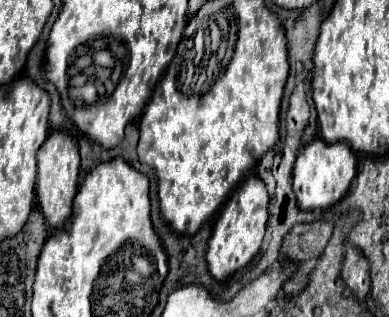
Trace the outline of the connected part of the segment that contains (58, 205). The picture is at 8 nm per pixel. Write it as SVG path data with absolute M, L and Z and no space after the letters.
M53 130L37 152L39 178L37 178L37 202L49 226L61 228L71 216L71 204L79 184L79 146L63 130Z

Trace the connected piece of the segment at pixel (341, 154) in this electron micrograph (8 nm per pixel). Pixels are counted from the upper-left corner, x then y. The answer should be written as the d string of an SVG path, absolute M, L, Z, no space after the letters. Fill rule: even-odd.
M313 138L305 148L301 148L293 164L293 192L297 196L299 208L319 210L333 206L337 200L345 196L355 174L357 174L357 156L347 142L325 144L325 140L321 138Z

